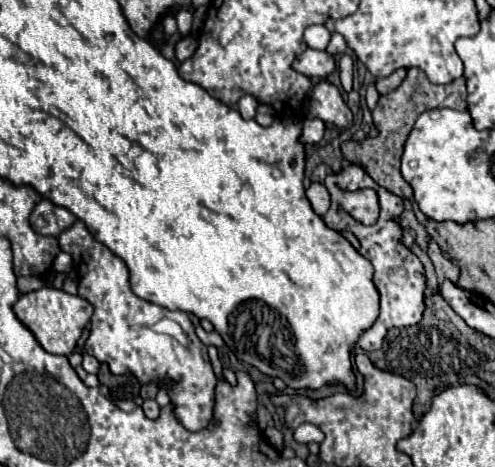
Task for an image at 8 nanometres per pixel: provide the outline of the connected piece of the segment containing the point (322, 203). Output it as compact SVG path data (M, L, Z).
M312 183L306 191L306 197L308 201L312 203L312 209L318 213L318 215L324 215L330 207L330 193L328 189L322 185L322 183Z

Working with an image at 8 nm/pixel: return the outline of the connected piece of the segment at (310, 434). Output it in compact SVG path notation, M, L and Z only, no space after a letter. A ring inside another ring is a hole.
M304 423L294 431L294 439L300 443L322 443L324 441L324 433L312 425L312 423Z

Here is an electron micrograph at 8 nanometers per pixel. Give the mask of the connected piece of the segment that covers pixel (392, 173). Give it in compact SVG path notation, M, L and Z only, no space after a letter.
M414 67L408 69L404 83L396 91L392 91L388 95L380 95L376 107L372 109L374 125L378 129L376 143L372 143L372 145L340 145L344 159L348 159L354 165L362 165L364 171L378 185L392 191L394 195L412 199L412 187L400 175L400 157L402 157L408 133L412 131L412 125L418 119L418 115L424 113L426 109L434 109L434 107L450 107L450 109L464 111L466 109L466 79L460 77L448 85L434 85L428 81L428 77L420 69L414 69Z

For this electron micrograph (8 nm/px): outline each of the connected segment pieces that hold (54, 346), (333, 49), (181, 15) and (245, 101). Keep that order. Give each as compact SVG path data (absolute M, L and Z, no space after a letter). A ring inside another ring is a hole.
M42 287L38 291L20 295L20 299L14 305L14 311L16 311L18 319L36 335L36 339L48 353L70 355L76 347L76 341L82 335L82 329L88 325L92 313L94 313L94 307L78 295L70 295L62 289Z
M334 33L332 35L332 41L330 41L330 45L328 45L328 53L330 55L338 55L343 54L347 50L346 41L344 41L344 37L342 35L338 35L338 33Z
M180 9L176 13L176 21L178 21L180 37L186 37L190 33L190 27L192 27L192 13L188 9Z
M242 95L238 101L238 111L240 115L244 115L244 119L252 119L256 115L256 107L258 107L258 101L252 95Z

